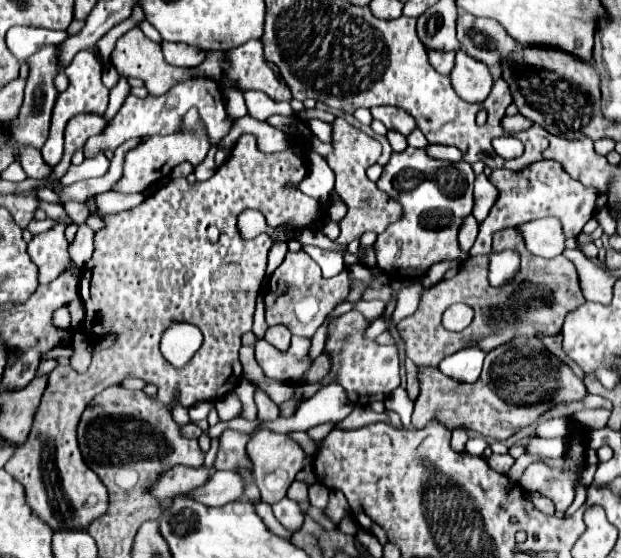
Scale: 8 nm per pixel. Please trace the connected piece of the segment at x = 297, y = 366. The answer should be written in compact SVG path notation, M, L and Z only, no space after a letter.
M293 336L287 350L277 350L265 340L259 340L255 346L255 358L263 368L265 378L301 386L305 384L305 372L311 368L313 360L309 356L311 340Z

